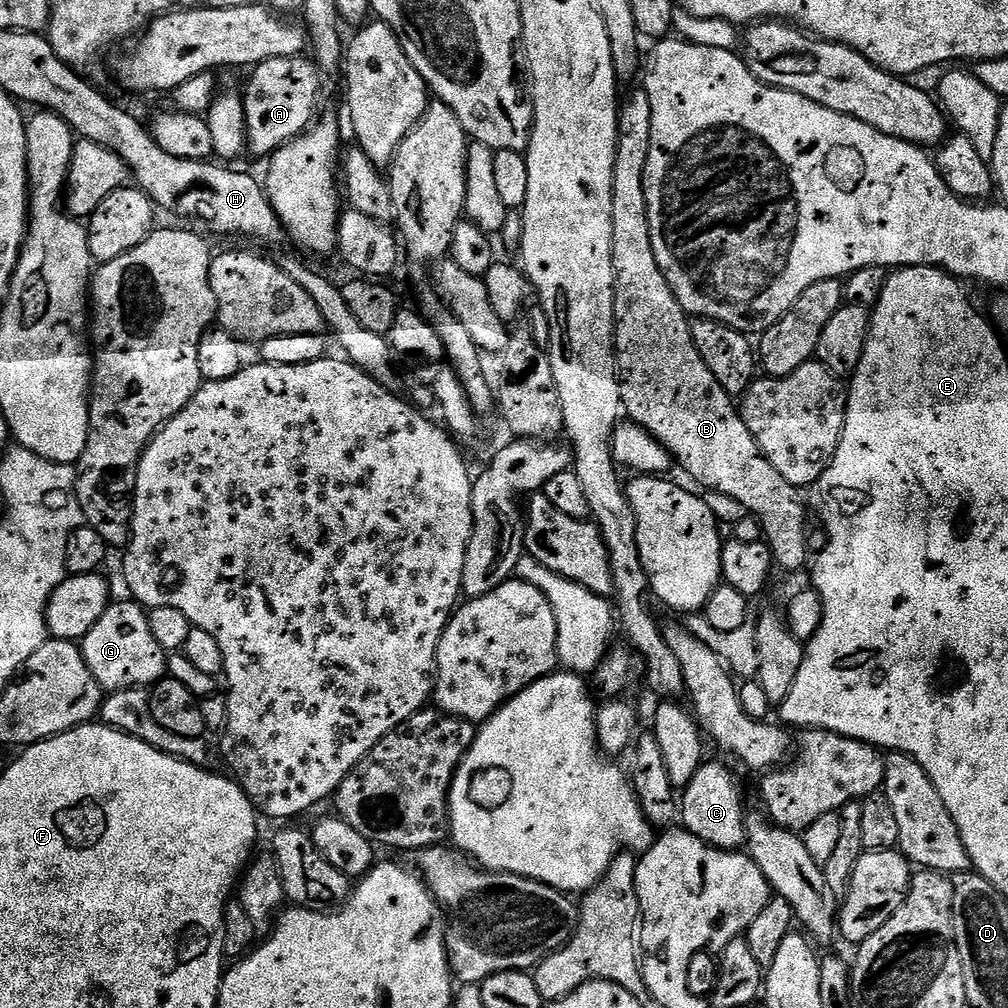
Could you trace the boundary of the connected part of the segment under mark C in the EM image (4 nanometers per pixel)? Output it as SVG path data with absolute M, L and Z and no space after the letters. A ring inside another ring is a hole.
M706 762L695 772L694 778L681 793L678 812L683 829L712 848L737 851L745 845L746 811L742 808L738 786L731 772L716 762Z

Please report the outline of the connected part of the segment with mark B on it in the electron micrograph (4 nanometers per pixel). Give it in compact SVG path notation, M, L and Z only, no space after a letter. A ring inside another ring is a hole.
M636 86L636 89L634 89L625 100L623 97L618 111L620 117L618 118L618 130L616 131L616 157L614 158L614 182L612 183L610 218L612 219L612 265L616 271L616 297L614 298L614 310L616 311L614 355L616 357L616 366L620 378L620 402L623 411L626 413L627 419L631 421L631 423L636 424L639 428L646 429L646 431L648 431L649 434L672 455L673 461L678 465L678 468L681 468L690 479L697 480L697 482L704 487L704 490L729 495L730 498L734 498L735 501L740 502L742 506L756 518L758 523L761 524L763 539L766 541L768 549L772 552L773 561L775 561L779 567L781 564L788 572L796 572L804 563L806 563L805 565L809 563L808 516L804 513L804 500L800 497L803 496L801 489L794 487L790 482L786 482L786 478L782 478L782 474L778 474L778 470L774 470L774 466L770 466L770 462L762 453L760 453L759 446L754 442L754 438L750 434L750 430L746 426L743 416L740 415L737 401L729 396L726 390L722 390L718 378L714 378L714 374L710 374L710 366L706 366L706 362L702 362L702 354L698 354L698 350L694 346L694 338L690 334L690 317L688 313L684 311L683 306L678 302L674 290L670 290L670 286L666 282L666 278L658 266L658 258L654 258L654 246L650 242L650 218L648 217L648 207L646 206L646 186L644 185L644 179L646 178L646 158L650 158L652 115L650 114L650 98L646 94L644 87Z

